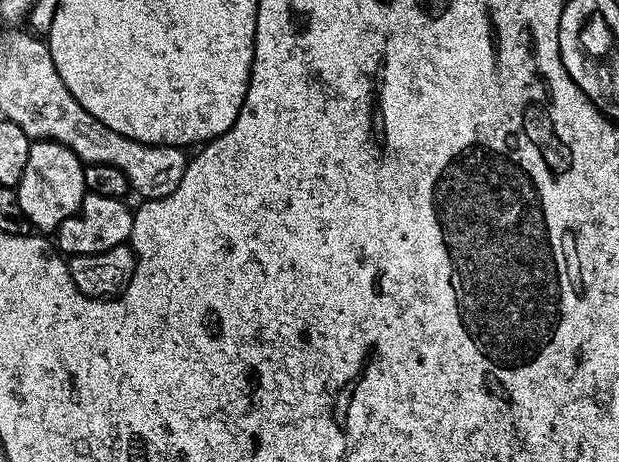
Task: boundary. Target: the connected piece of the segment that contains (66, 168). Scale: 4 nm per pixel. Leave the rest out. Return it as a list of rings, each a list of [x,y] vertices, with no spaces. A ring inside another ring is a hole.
[[[40,139],[31,142],[28,166],[24,168],[24,177],[20,177],[16,190],[20,209],[24,209],[24,217],[28,217],[31,228],[38,233],[57,232],[61,223],[78,212],[82,199],[88,194],[84,185],[84,164],[72,149],[56,141]]]

